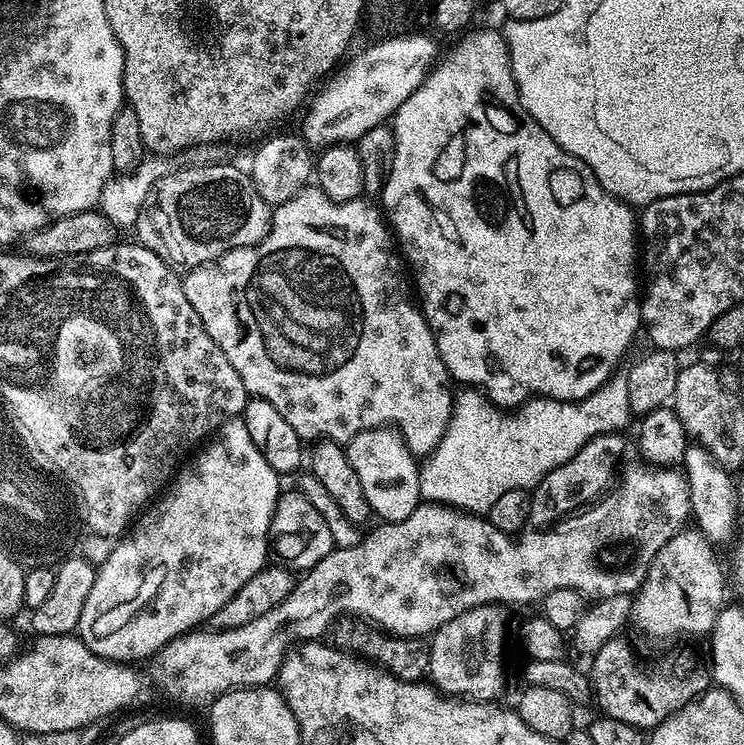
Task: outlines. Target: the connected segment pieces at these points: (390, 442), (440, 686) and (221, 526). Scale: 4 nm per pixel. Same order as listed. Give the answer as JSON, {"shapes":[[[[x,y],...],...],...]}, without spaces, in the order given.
{"shapes":[[[[391,426],[365,428],[353,440],[347,441],[346,451],[354,474],[358,474],[358,482],[362,482],[362,490],[366,490],[366,502],[370,502],[373,513],[380,516],[381,521],[406,518],[421,503],[418,460],[397,429]]],[[[480,604],[476,608],[466,610],[466,614],[458,614],[458,618],[452,618],[440,629],[430,636],[430,647],[428,648],[428,675],[431,687],[448,698],[467,698],[473,702],[492,702],[497,699],[496,695],[504,688],[504,618],[500,614],[501,609],[495,604]]],[[[240,418],[226,421],[214,434],[214,438],[209,439],[200,451],[197,451],[175,473],[166,494],[161,495],[159,499],[149,503],[143,509],[139,519],[129,527],[123,536],[119,537],[116,549],[112,551],[110,558],[106,558],[106,562],[96,569],[94,586],[90,589],[90,598],[86,598],[86,606],[82,606],[78,635],[90,651],[102,658],[121,662],[137,662],[136,660],[144,660],[147,656],[155,657],[160,649],[165,648],[171,640],[176,640],[187,632],[199,629],[211,616],[218,614],[218,610],[222,610],[222,606],[226,606],[226,602],[230,602],[230,598],[234,598],[234,594],[238,594],[238,590],[242,590],[242,586],[246,586],[246,582],[250,582],[250,578],[254,578],[254,574],[258,574],[261,568],[265,567],[267,560],[264,559],[269,559],[268,531],[276,509],[276,499],[280,497],[282,491],[281,477],[266,462],[266,458],[262,458],[262,454],[258,454],[258,446],[254,446],[254,438],[250,438],[250,430],[246,430],[244,421]]]]}

